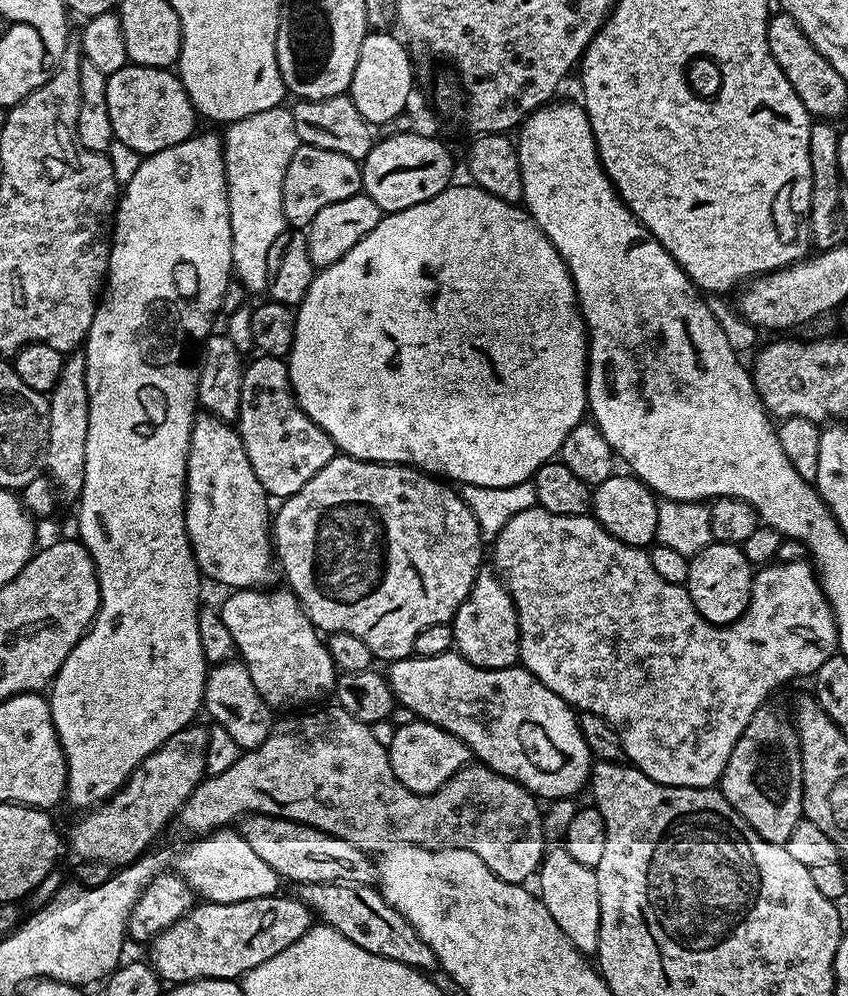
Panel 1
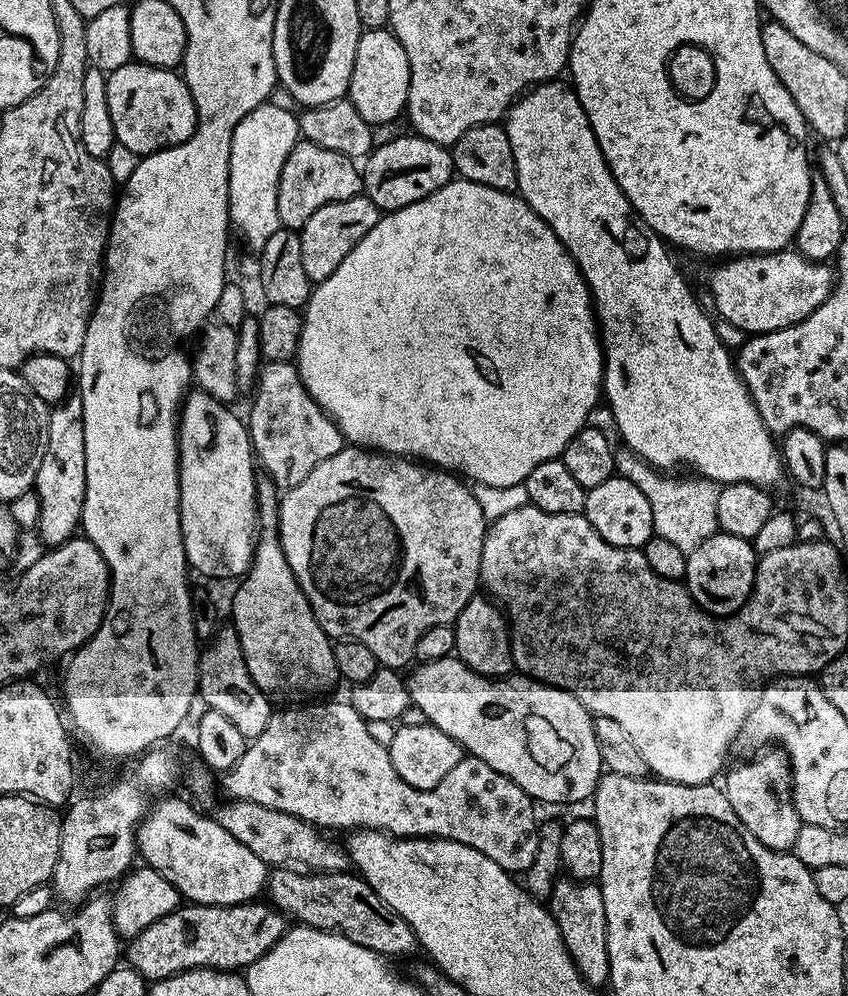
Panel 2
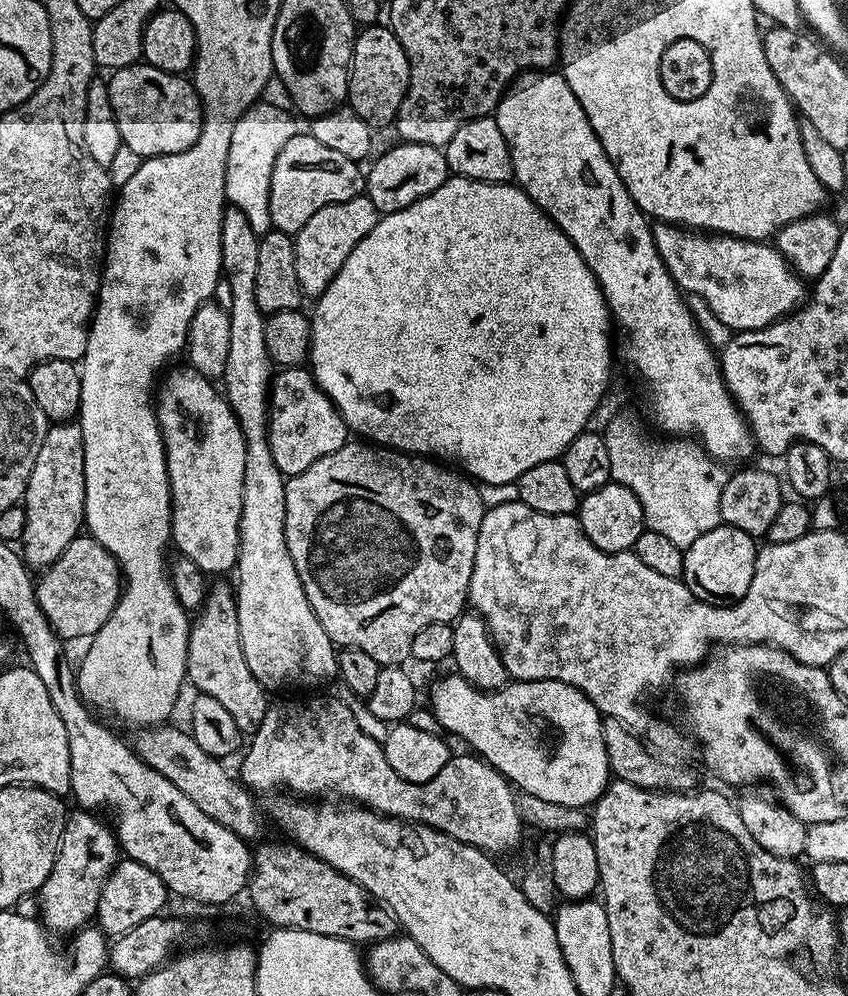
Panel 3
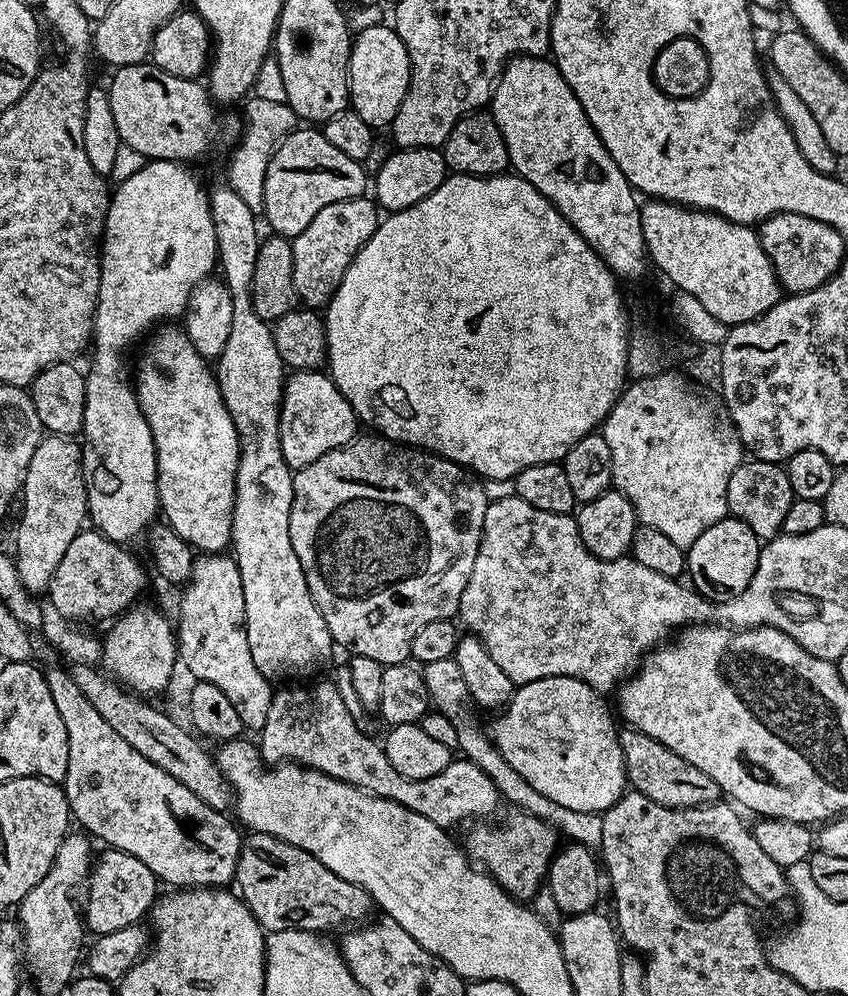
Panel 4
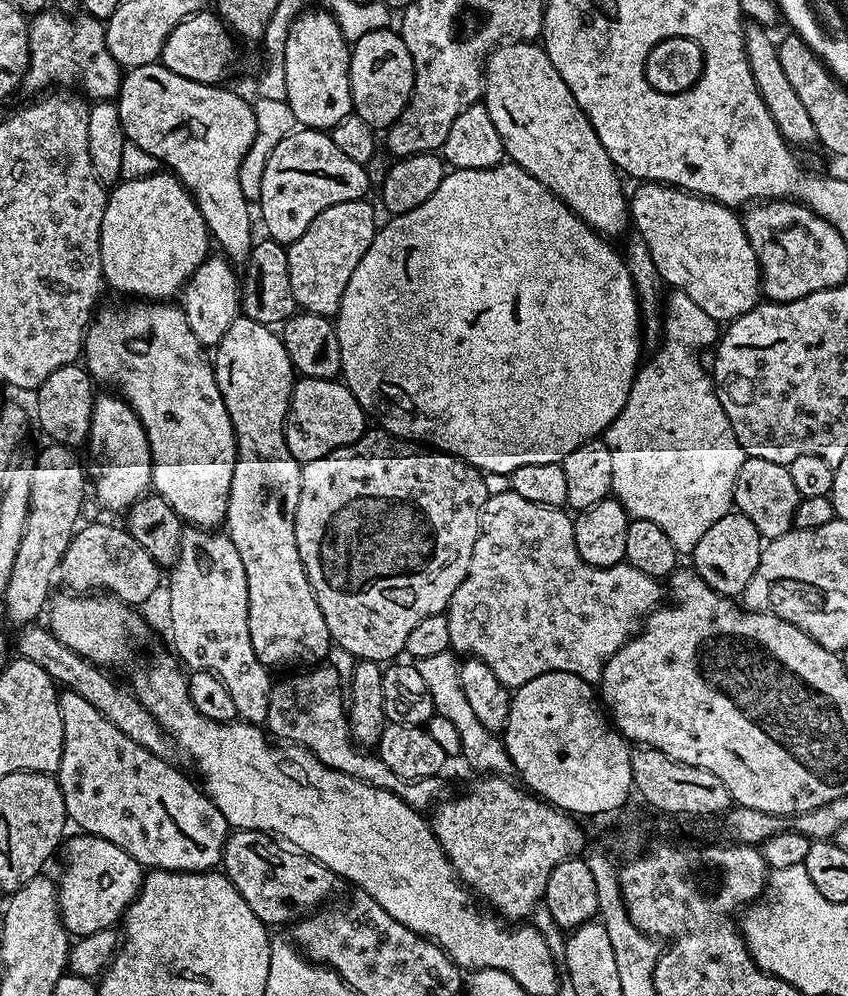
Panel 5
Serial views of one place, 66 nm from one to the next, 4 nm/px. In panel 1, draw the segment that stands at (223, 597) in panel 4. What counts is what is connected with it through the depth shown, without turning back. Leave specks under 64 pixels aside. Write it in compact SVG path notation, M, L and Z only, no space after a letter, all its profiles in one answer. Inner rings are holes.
M231 658L223 664L209 667L208 677L204 680L203 711L213 716L215 727L224 728L234 742L238 742L241 750L257 748L266 742L272 732L274 723L273 709L258 694L258 686L254 686L254 678L250 678L250 670L243 660Z

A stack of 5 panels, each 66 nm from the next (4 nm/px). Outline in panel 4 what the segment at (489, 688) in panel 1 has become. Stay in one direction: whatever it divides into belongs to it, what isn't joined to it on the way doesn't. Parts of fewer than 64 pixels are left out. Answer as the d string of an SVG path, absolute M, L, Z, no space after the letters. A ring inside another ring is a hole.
M551 676L519 685L492 724L490 737L502 758L522 776L534 790L558 806L569 810L605 812L618 802L626 791L624 760L621 758L619 737L612 726L612 716L603 695L586 682L569 676Z

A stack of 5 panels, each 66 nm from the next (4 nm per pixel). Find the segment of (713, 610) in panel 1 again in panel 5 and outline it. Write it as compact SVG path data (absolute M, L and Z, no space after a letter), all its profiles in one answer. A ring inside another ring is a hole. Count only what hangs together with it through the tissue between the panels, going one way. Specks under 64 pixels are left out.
M733 510L718 518L718 522L714 522L714 526L702 534L698 546L694 546L690 553L690 564L702 582L710 586L710 590L719 596L740 598L743 597L750 578L754 578L754 570L758 570L761 547L762 538L758 530L754 530L754 522Z

